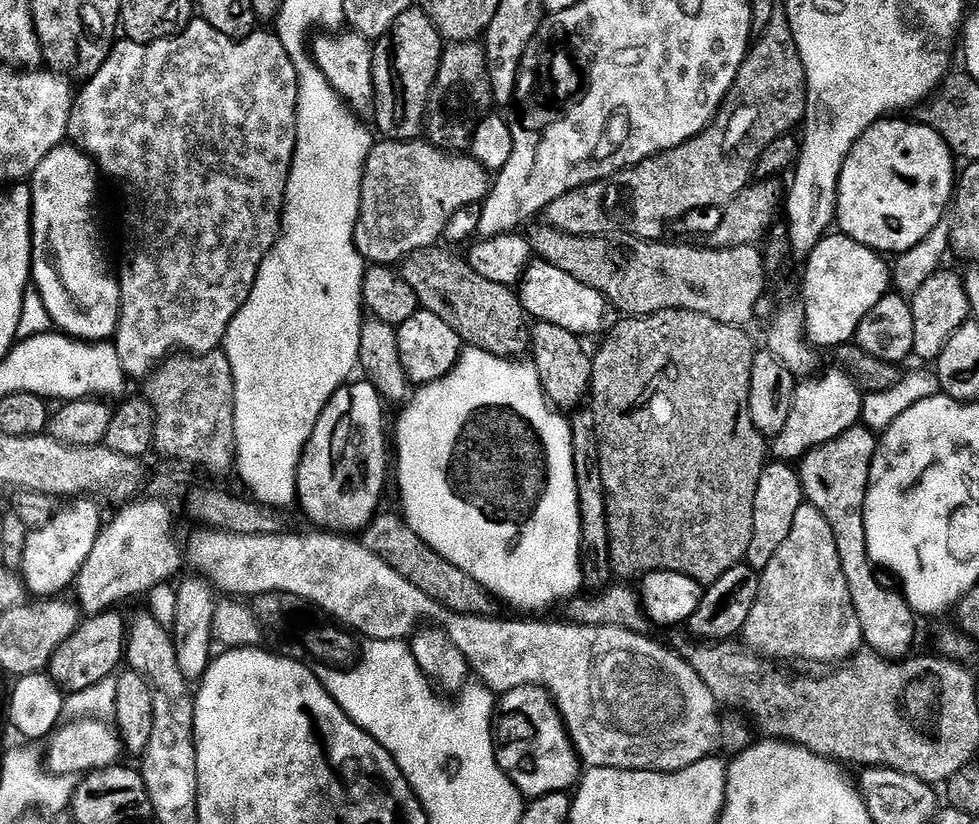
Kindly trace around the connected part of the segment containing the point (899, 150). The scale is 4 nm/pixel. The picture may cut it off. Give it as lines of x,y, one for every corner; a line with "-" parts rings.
885,118
879,120
877,124
872,125
856,139
856,145
850,150
850,154
846,158
846,162
842,166
842,174
840,175
840,185
836,191
836,211
835,219
840,219
839,231
843,235
849,236
851,240
856,240
859,244
865,244
867,248
873,248
875,252
881,254
899,254
909,252
914,246
918,246
934,229
941,227
940,219
944,216
944,211
948,208
948,203
952,200
952,183
957,183
958,172
952,169
952,160
954,161
954,153
949,148
948,143
940,137
940,133
935,128
931,128
926,122
920,124
911,124
908,120
900,120
904,118

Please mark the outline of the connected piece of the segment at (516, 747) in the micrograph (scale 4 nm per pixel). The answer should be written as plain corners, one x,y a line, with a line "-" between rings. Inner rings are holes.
531,684
505,692
499,700
498,759
517,790
525,797
535,798
575,789
582,776
582,761
572,747
564,717
545,688
535,688

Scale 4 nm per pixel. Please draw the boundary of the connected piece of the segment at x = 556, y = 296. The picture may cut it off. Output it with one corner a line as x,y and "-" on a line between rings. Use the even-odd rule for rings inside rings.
538,264
532,276
527,275
518,288
524,311
529,317
536,322
562,326
562,330
570,330
581,338
598,335
610,313
610,305
603,294
586,286
586,282
578,282
578,278
570,278
570,274
558,270
553,264

